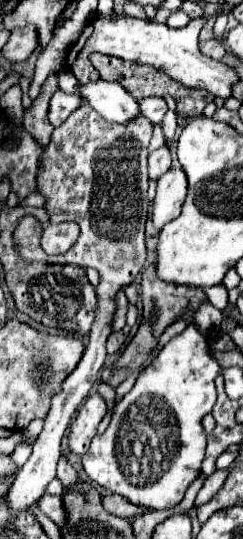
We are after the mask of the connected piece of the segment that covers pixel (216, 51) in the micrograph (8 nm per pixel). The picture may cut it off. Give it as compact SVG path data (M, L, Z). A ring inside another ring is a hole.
M213 38L200 43L199 48L202 54L217 61L221 61L226 54L223 44Z

